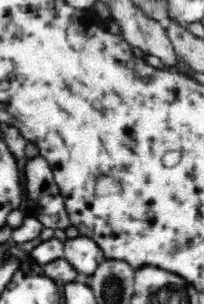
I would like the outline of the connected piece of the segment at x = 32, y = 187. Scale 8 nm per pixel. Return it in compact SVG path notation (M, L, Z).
M37 155L28 160L24 172L27 192L25 217L35 218L43 228L68 229L70 219L49 163Z

